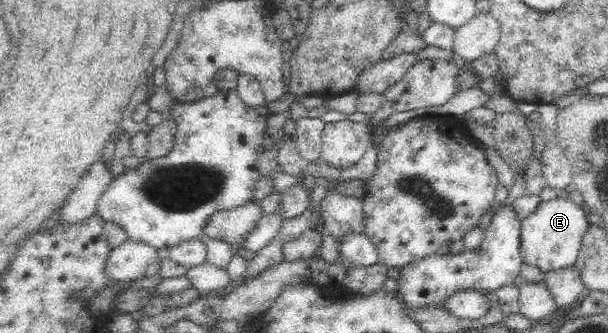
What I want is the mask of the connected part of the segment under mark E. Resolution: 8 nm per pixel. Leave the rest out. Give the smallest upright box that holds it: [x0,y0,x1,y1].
[519,197,590,273]

